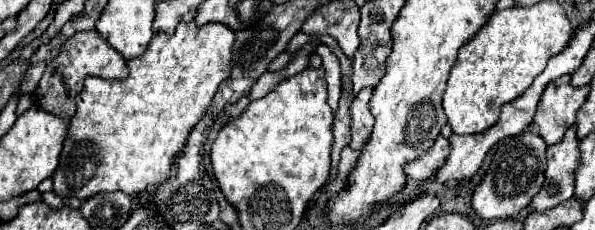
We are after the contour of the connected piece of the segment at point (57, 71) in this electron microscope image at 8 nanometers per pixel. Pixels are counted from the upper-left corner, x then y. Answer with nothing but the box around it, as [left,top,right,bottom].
[34,29,128,119]

